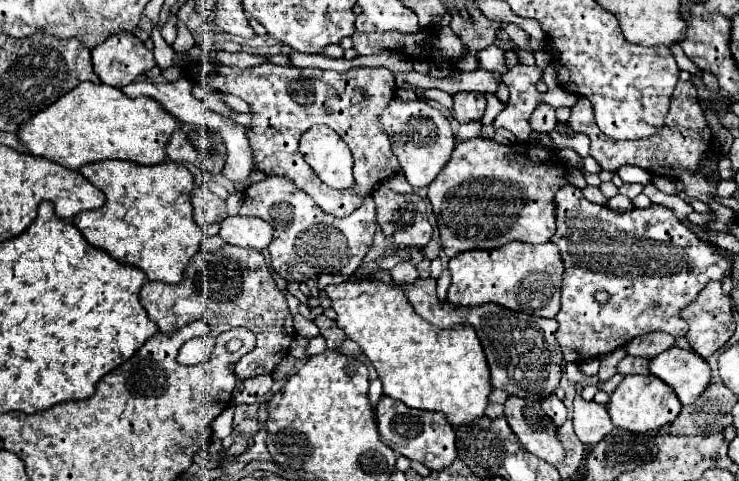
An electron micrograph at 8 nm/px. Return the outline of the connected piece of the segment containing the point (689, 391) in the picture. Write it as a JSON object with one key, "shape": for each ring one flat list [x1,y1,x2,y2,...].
{"shape":[[671,347,651,357,649,371,667,383,683,405,691,405,697,397,701,397,711,377,711,369,705,359,679,347]]}

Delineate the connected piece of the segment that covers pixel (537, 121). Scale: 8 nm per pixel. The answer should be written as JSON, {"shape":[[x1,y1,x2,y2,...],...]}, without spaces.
{"shape":[[539,103,531,115,531,129,539,131,539,133,551,133,555,129,555,125,557,125,555,109,547,103]]}

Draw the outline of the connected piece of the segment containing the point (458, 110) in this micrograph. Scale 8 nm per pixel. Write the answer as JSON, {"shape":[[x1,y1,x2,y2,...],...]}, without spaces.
{"shape":[[457,93,453,97,453,117,459,123,469,123,469,121,481,121,487,99,481,93]]}

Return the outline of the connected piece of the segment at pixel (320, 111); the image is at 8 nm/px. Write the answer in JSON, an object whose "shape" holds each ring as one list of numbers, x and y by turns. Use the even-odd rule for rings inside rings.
{"shape":[[263,63,247,69,227,65,189,65,189,71,193,73,193,77,197,77,193,81,203,81,209,83,215,91,241,97,251,107,251,115,261,117,255,119,255,123,247,125,247,131,255,135,265,135,265,145,251,145,255,153,255,169,269,177,289,177,301,191,311,195,311,199,325,213,331,213,335,217,351,215,357,207,363,205,363,199,367,195,373,195,377,185,381,185,385,179,393,177,399,171,399,161,397,157,393,157,389,137,385,137,379,119,381,109,385,109,385,105,395,97,395,77,389,69,357,67,345,73,337,73],[355,87,365,93,365,99,361,103,353,103,351,99],[317,123,329,125,345,143,349,143,355,161,355,185,351,189,327,187,313,171,309,171,309,165,305,165,299,153,299,137]]}

